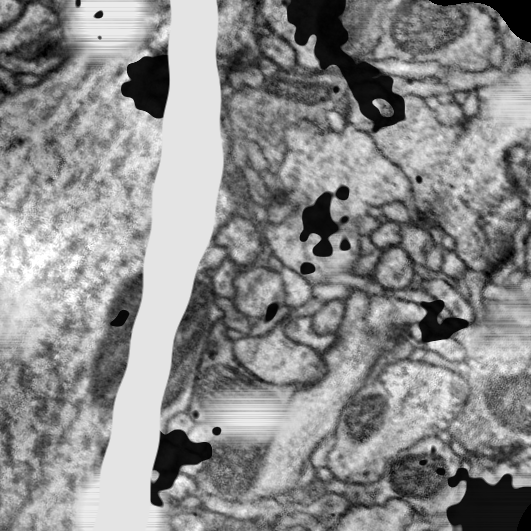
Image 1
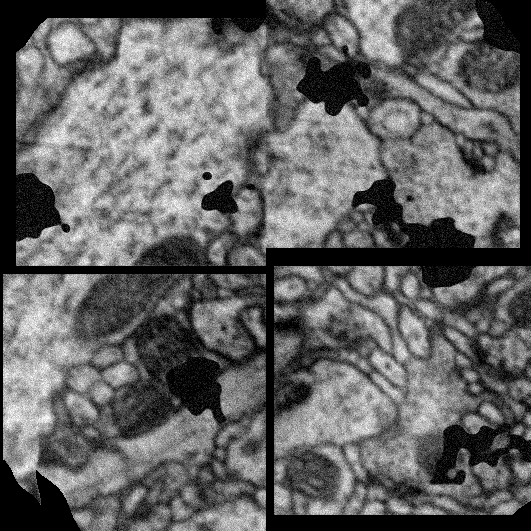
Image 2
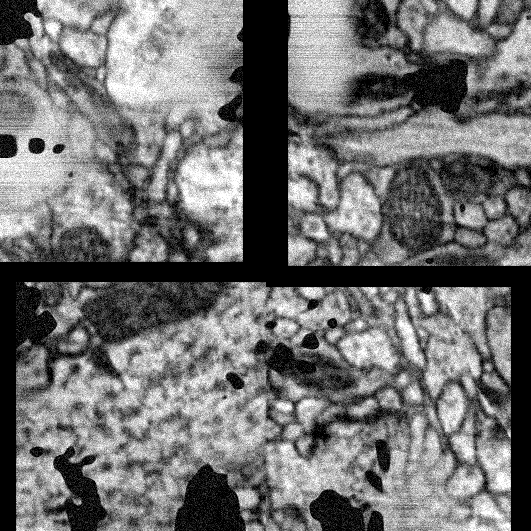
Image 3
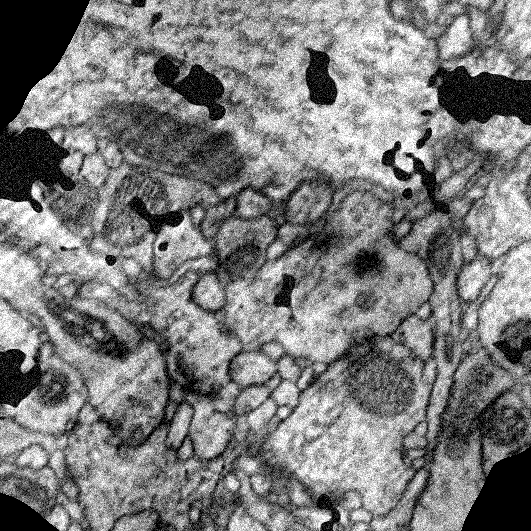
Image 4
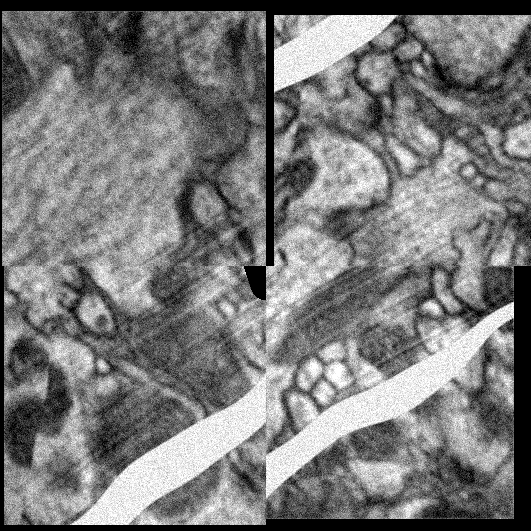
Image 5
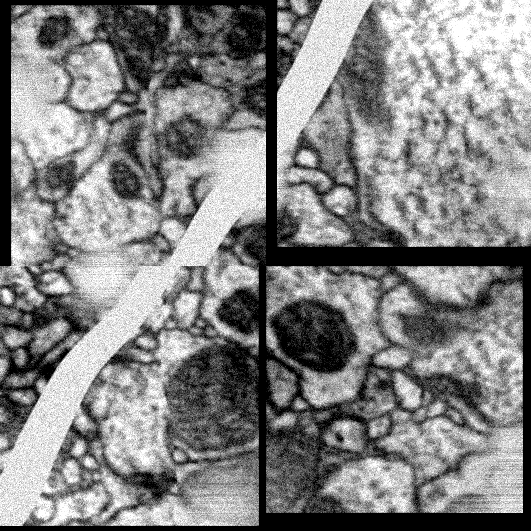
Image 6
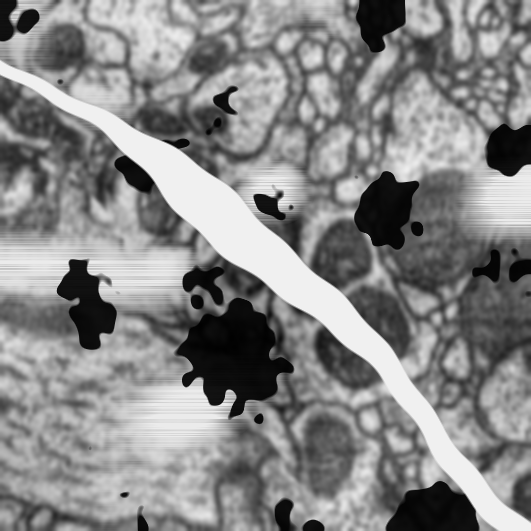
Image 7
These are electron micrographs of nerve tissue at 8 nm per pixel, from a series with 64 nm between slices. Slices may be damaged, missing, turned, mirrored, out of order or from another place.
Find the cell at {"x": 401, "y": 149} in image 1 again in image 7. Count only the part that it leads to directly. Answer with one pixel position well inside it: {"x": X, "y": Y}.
{"x": 436, "y": 171}

